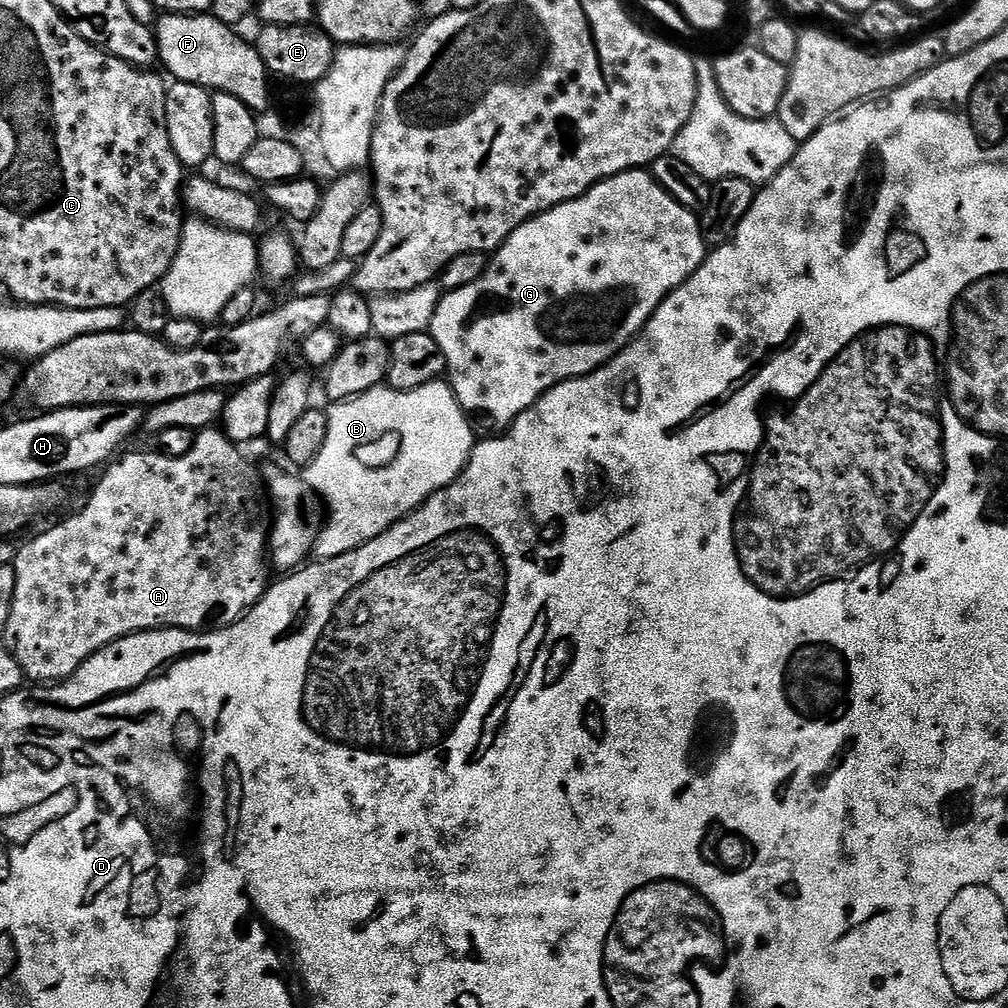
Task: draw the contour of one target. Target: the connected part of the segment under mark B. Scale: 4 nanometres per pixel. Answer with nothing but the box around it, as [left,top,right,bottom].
[302,379,474,560]

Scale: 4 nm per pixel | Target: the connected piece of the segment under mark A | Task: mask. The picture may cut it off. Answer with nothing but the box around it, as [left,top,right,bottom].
[2,430,270,686]

